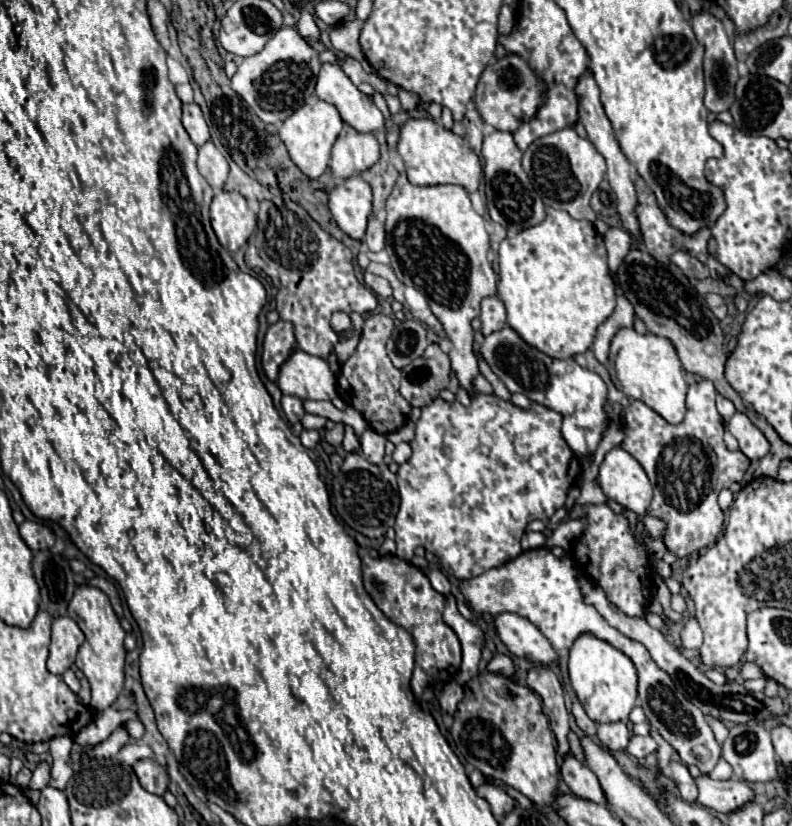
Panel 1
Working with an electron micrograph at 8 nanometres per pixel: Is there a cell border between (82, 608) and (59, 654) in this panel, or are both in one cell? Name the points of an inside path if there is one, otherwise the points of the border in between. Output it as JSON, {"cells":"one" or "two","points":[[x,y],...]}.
{"cells":"two","points":[[67,615],[78,624],[85,636],[84,643],[78,650],[75,664]]}

